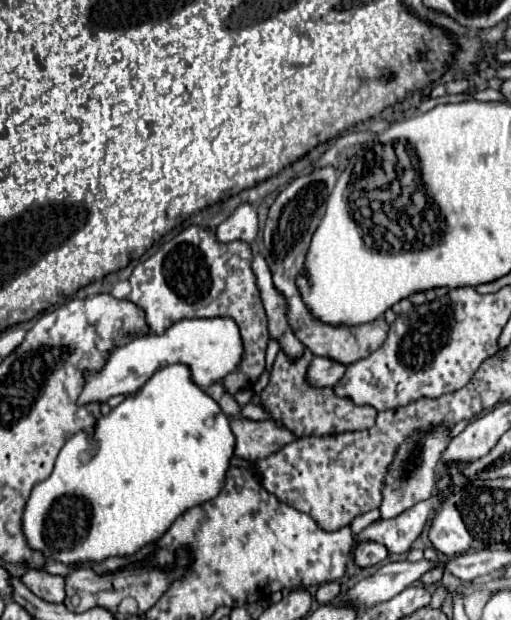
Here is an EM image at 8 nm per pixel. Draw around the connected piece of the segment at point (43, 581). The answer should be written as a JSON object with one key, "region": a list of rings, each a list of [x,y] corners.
{"region":[[[28,569],[22,577],[24,585],[40,599],[48,601],[48,603],[64,603],[66,595],[64,595],[64,579],[56,577],[56,575],[48,575],[44,571],[36,571],[36,569]]]}

